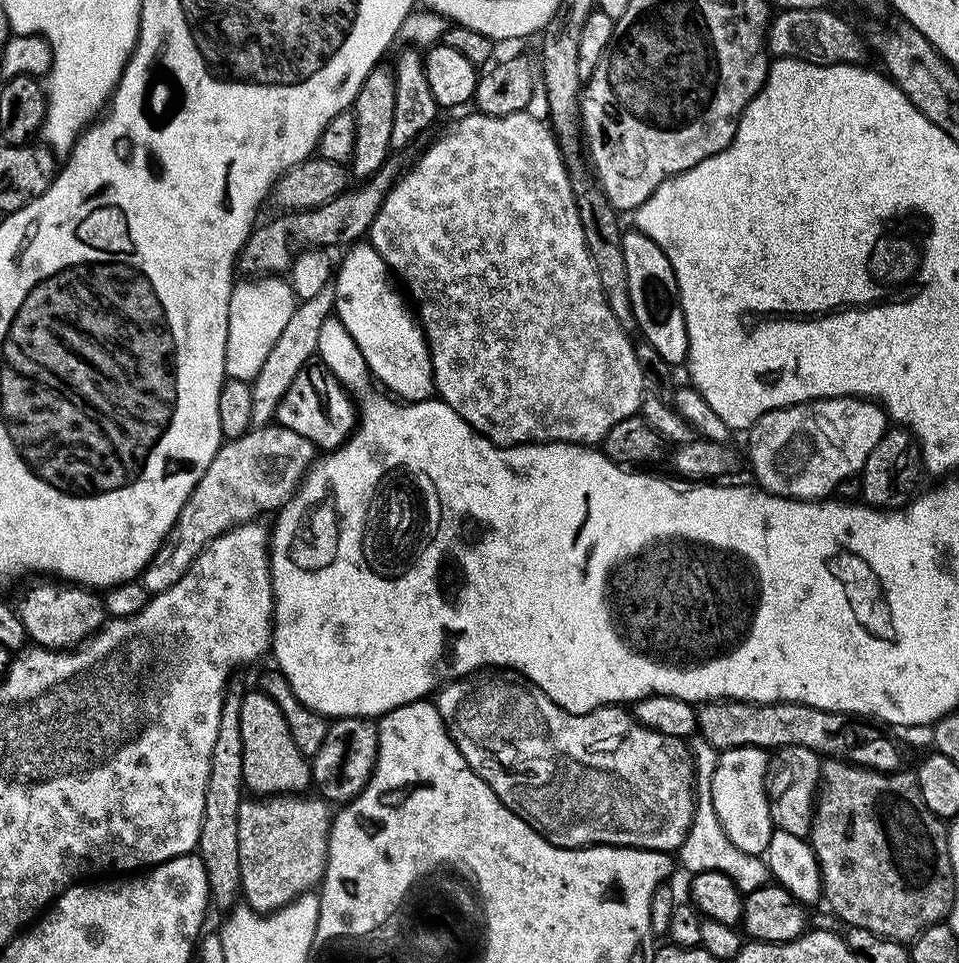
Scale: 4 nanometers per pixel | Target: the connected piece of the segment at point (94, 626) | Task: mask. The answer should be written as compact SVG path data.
M67 582L32 584L20 596L18 611L33 645L49 650L71 650L96 635L106 623L103 599L93 589Z

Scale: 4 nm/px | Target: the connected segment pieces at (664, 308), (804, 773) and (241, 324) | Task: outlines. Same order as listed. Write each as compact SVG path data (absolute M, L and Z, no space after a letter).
M635 230L624 232L622 238L622 258L626 258L626 286L630 290L630 306L634 310L634 318L639 335L654 348L671 366L683 365L688 359L688 331L686 318L680 301L678 278L674 274L674 266L670 266L670 258L646 234Z
M786 746L775 749L767 771L767 797L772 827L798 837L807 837L812 831L814 801L820 786L822 757L806 746Z
M279 275L244 278L233 287L228 307L228 337L224 351L224 374L230 380L252 382L270 350L282 335L286 322L298 303L296 293L287 279Z

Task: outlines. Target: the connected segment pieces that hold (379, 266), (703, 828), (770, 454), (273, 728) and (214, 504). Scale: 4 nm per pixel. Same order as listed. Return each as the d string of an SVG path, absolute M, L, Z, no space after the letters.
M357 242L345 252L348 253L341 258L340 264L338 260L338 267L334 272L334 312L339 316L342 326L350 330L350 338L358 342L358 350L362 350L362 358L366 358L369 373L377 381L380 379L389 388L387 391L401 401L433 399L436 383L428 340L424 337L424 329L414 315L409 301L402 295L399 287L396 289L392 285L393 277L387 262L378 254L378 250L374 250L371 242Z
M699 734L689 737L686 743L693 760L693 791L696 804L690 830L678 850L678 860L680 856L687 873L718 870L719 873L726 874L738 886L742 894L753 892L762 885L769 883L769 867L763 857L750 855L742 852L740 848L736 848L721 826L712 799L712 778L714 770L716 770L719 751L710 746Z
M859 396L808 400L804 404L792 404L788 408L762 414L762 418L758 418L758 422L754 422L746 432L748 460L756 475L755 483L765 492L791 500L823 500L831 497L840 483L859 477L866 458L870 458L870 450L878 446L889 427L888 413L876 401Z
M250 690L242 698L242 778L249 793L261 796L304 794L312 784L309 757L298 750L290 734L290 726L274 703L274 698L265 692Z
M275 422L253 427L237 440L221 443L214 462L206 466L206 474L202 474L198 486L194 486L190 498L182 506L168 539L144 568L142 583L145 593L170 590L170 586L190 570L198 554L204 552L211 540L239 524L253 521L259 517L256 516L259 512L271 513L280 509L296 491L317 456L315 444Z

